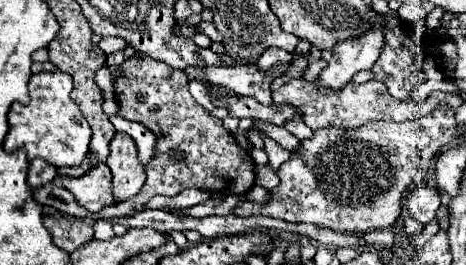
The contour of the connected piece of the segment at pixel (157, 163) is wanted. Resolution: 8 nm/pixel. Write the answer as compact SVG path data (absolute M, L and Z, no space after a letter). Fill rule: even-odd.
M136 53L136 57L128 59L119 66L120 76L114 78L116 101L120 105L120 115L146 125L152 133L156 133L156 153L154 159L146 165L146 183L138 195L130 201L122 201L120 205L110 205L98 213L88 213L80 207L70 191L56 183L46 183L34 189L34 199L40 205L52 205L64 213L78 217L110 217L110 215L130 215L136 209L142 209L148 199L154 195L178 195L186 187L208 189L214 193L246 193L254 185L254 161L250 153L238 147L232 133L228 133L220 119L208 115L208 111L196 103L196 99L188 91L188 79L182 71L168 67L162 61ZM172 149L184 151L184 161L172 161Z

